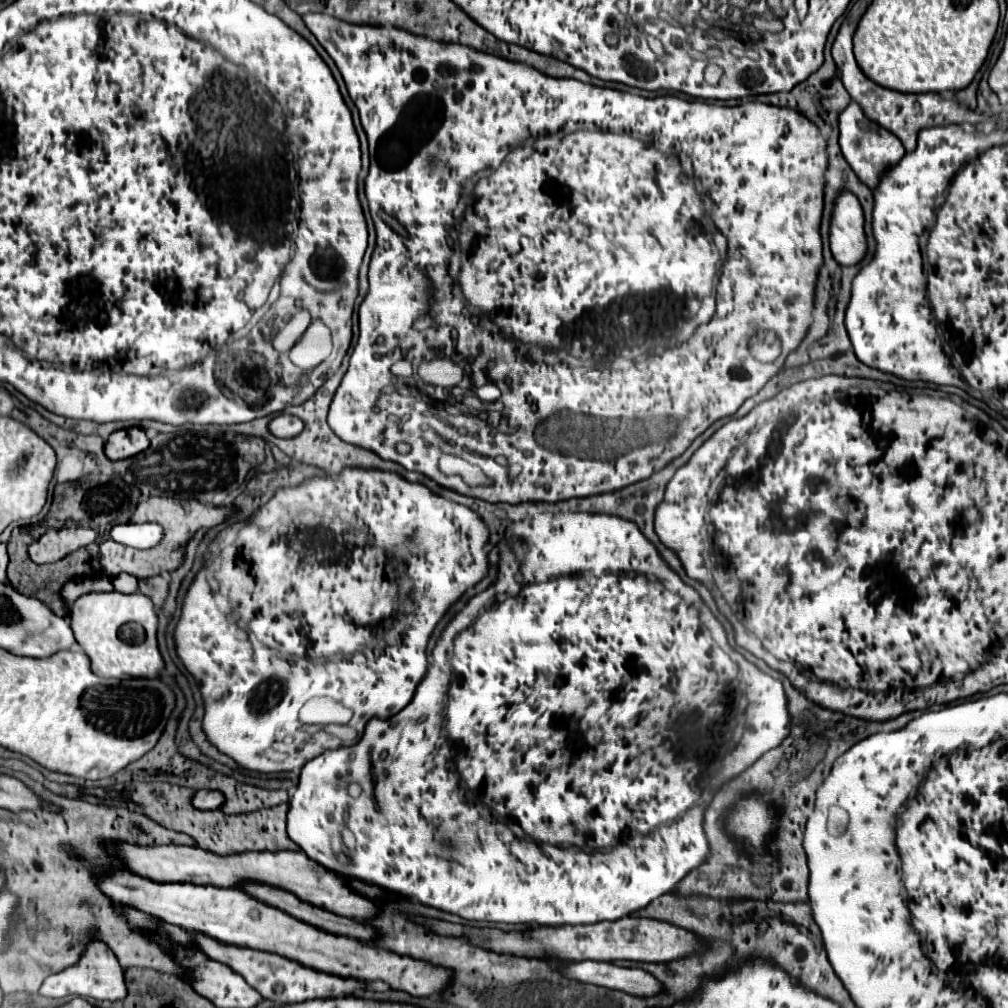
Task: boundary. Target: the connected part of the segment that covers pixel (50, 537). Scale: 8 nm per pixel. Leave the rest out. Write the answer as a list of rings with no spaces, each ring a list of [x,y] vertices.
[[[82,526],[60,528],[60,530],[48,530],[42,538],[30,544],[28,552],[36,564],[50,564],[62,560],[70,552],[88,546],[92,542],[96,542],[96,532],[92,528]]]

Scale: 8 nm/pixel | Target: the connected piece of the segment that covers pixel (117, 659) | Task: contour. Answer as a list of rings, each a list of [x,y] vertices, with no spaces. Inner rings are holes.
[[[92,592],[80,596],[70,606],[70,626],[78,644],[90,656],[92,670],[102,678],[122,678],[122,674],[132,678],[158,678],[164,668],[164,660],[158,648],[158,614],[154,602],[136,592],[136,594],[120,594],[120,592]],[[128,622],[136,622],[142,626],[144,636],[138,636],[138,630],[132,630],[130,640],[120,638],[120,628]]]

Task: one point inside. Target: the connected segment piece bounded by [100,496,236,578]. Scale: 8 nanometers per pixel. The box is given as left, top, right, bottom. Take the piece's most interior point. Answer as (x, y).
(181, 519)

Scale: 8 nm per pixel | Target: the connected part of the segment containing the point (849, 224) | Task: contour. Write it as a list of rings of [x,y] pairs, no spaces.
[[[844,190],[834,202],[830,220],[830,250],[834,258],[846,266],[860,262],[866,254],[862,206],[854,194]]]

